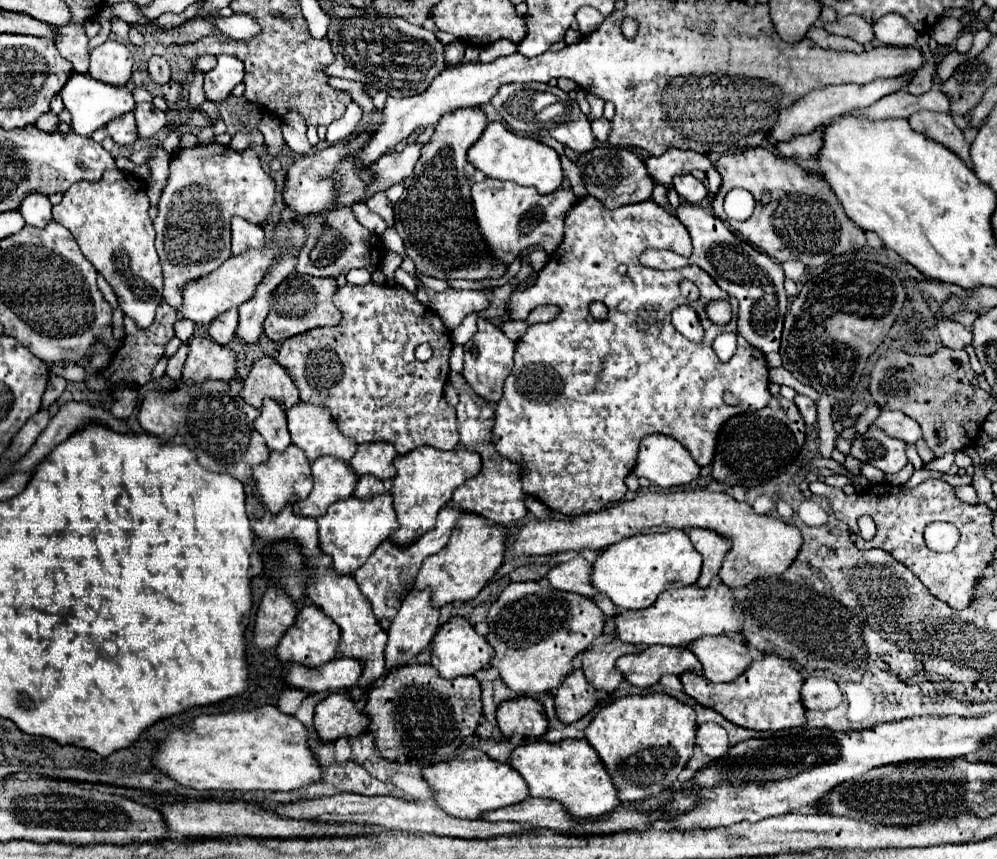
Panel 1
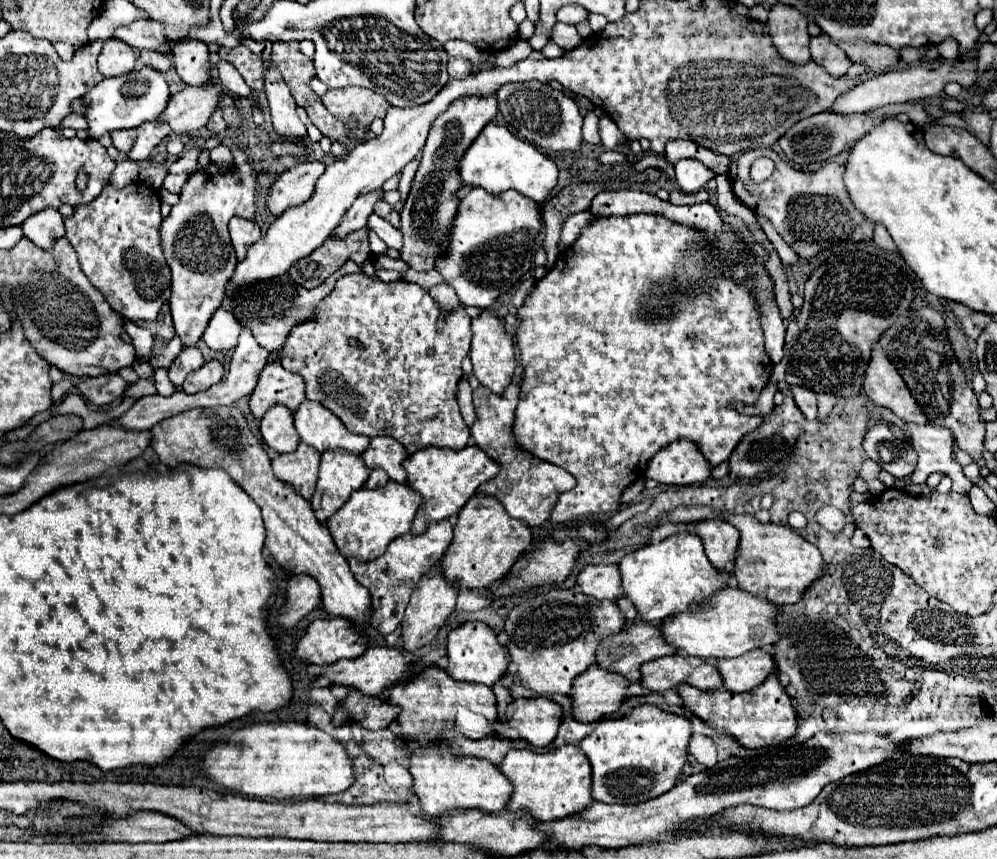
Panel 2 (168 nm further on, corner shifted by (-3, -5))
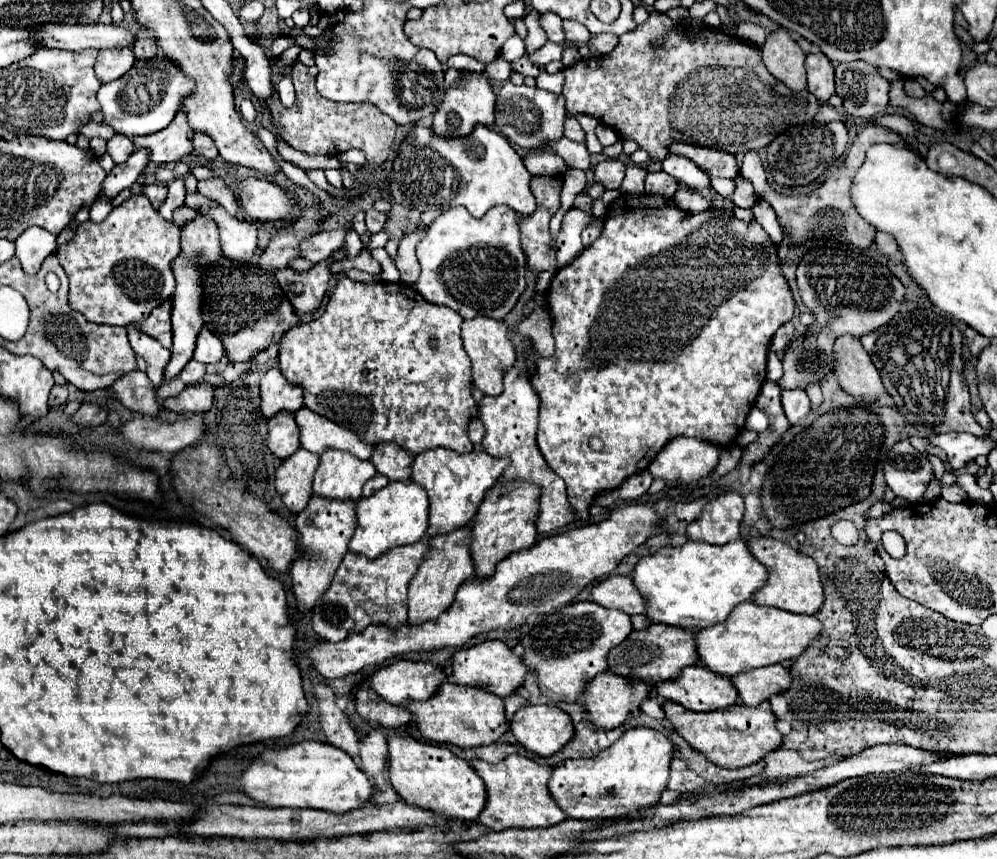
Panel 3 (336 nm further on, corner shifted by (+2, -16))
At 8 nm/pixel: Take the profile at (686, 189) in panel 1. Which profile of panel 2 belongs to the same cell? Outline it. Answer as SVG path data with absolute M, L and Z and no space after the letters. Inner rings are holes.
M683 159L675 163L675 175L679 189L685 193L697 193L703 189L703 185L715 177L713 171L709 171L705 165L701 165L695 159Z

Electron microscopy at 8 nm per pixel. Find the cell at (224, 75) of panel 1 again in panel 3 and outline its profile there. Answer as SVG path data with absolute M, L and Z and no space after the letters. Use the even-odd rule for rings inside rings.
M178 112L172 124L166 126L162 132L134 138L134 150L148 150L148 164L154 166L180 162L186 154L192 152L192 142L188 134L188 118L184 112Z

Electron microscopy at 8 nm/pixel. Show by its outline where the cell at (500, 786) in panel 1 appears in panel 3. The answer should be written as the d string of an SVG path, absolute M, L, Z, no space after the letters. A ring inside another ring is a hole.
M412 736L388 738L390 784L400 798L412 806L432 810L462 822L474 822L486 804L486 788L476 770L444 746L432 746Z

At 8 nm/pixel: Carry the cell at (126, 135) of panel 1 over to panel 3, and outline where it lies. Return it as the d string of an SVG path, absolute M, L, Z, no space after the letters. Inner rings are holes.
M116 134L108 140L108 154L112 156L112 160L116 164L120 162L126 162L128 156L134 152L134 146L132 146L132 140L128 136L122 136L122 134Z

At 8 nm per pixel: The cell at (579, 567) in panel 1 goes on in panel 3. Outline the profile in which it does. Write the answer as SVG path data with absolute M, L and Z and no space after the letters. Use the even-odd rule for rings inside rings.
M608 576L592 588L592 600L604 608L616 608L626 614L646 614L646 598L634 588L630 576Z

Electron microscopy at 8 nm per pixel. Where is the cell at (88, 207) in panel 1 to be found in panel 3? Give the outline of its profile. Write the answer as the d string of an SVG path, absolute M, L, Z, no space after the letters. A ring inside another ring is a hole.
M132 194L124 204L114 208L104 222L82 222L76 230L76 236L66 246L62 246L56 256L70 278L70 308L82 312L82 316L94 324L126 326L144 320L162 300L168 300L174 294L176 282L172 262L178 254L180 228L174 222L164 220L160 212L152 208L146 196Z

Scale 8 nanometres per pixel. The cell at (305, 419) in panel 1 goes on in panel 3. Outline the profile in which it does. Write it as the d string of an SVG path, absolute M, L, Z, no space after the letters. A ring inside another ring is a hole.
M300 408L294 416L296 416L296 424L300 426L302 448L314 454L322 454L324 450L338 448L352 452L360 460L370 460L374 446L358 440L354 432L350 432L348 428L342 428L332 420L326 420L324 416L318 416L308 408Z

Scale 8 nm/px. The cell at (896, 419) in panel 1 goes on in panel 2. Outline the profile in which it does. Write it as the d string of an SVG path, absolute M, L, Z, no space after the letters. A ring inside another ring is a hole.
M905 423L909 431L909 439L913 441L913 449L919 455L919 463L911 481L915 485L925 483L927 475L941 471L953 479L953 491L969 493L973 483L963 475L959 463L953 461L953 433L947 427L937 425L915 425Z

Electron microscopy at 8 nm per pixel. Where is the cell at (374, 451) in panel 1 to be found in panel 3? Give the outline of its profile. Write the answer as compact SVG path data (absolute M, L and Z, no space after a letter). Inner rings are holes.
M384 442L374 446L374 454L370 462L378 468L380 474L384 474L392 482L406 482L410 480L410 464L414 460L414 454L406 452L394 442Z

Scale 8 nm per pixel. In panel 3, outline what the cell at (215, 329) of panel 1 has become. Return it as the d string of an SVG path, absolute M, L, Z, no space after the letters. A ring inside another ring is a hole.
M202 328L198 334L198 340L196 340L194 360L202 362L202 364L210 364L210 362L220 362L222 358L224 358L222 342L218 340L218 336L214 336L212 332Z

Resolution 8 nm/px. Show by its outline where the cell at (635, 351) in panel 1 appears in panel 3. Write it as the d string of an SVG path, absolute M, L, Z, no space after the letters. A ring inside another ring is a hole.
M620 194L610 206L612 206L612 216L606 216L606 218L604 218L604 230L602 230L602 234L598 236L598 240L594 240L594 244L590 244L588 248L584 248L582 254L580 254L572 264L568 264L566 268L562 268L562 270L564 270L564 282L562 282L558 276L554 276L552 286L548 288L546 302L550 304L550 312L552 312L552 334L554 334L554 338L556 338L556 354L554 354L552 358L540 358L540 356L538 356L538 358L536 358L536 368L538 368L538 370L536 370L536 374L532 376L532 386L534 386L534 390L538 392L540 402L542 402L542 404L540 404L540 416L538 416L538 418L540 418L540 426L538 426L538 448L540 448L542 456L546 458L548 466L566 482L566 486L568 486L568 500L570 500L570 506L574 508L574 512L576 512L578 518L588 518L588 508L590 508L592 500L596 498L596 494L600 494L602 490L618 488L628 476L640 472L642 468L648 468L650 462L656 458L656 454L658 454L672 438L676 438L676 436L702 438L702 440L710 440L710 442L720 444L720 446L730 444L730 442L738 436L738 432L744 428L746 416L748 416L750 408L752 408L754 402L756 402L756 396L758 396L758 392L760 392L762 382L766 380L766 356L768 356L770 340L772 340L772 336L776 334L776 330L778 330L782 324L786 324L786 322L790 322L790 320L794 318L794 308L796 308L794 298L792 298L792 292L790 292L790 286L788 286L786 278L784 278L782 272L780 272L780 264L778 264L778 244L774 244L774 242L770 240L770 236L764 232L764 228L762 228L756 220L752 220L752 222L742 222L742 220L738 220L730 210L722 210L722 208L710 208L710 210L704 210L704 212L690 214L690 212L680 210L672 198L664 198L664 196L646 196L646 194L642 194L642 196Z

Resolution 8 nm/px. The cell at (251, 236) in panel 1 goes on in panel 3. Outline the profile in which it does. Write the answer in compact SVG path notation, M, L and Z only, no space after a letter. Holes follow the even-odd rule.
M200 192L186 196L186 206L196 208L204 216L212 218L220 230L220 248L230 260L250 262L256 250L256 226L246 220L230 216L220 204L202 196Z

